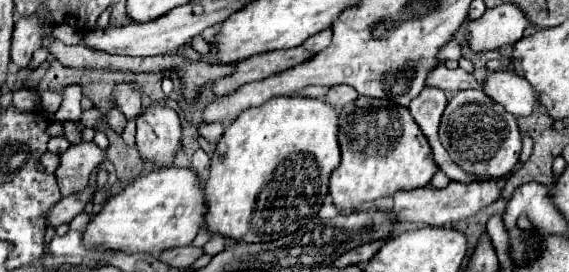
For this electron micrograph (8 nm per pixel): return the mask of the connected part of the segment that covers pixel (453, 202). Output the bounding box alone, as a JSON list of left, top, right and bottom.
[393,182,501,224]

